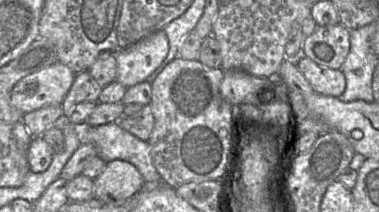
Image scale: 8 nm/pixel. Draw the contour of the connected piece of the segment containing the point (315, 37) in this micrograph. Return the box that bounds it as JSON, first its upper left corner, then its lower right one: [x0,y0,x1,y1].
[302,24,350,70]

